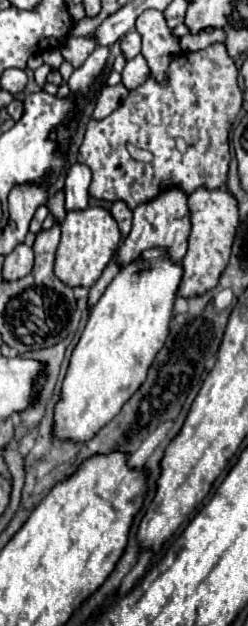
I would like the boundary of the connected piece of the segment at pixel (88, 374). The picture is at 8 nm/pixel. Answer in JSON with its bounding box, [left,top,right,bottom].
[54,248,182,442]

